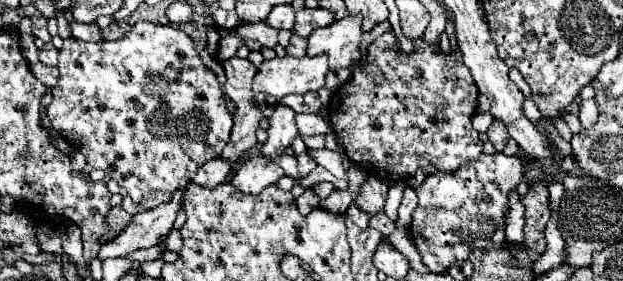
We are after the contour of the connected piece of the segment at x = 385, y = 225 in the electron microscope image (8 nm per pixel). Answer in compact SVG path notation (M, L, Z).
M380 213L380 215L372 215L372 217L370 217L370 227L378 229L384 237L388 237L388 235L394 231L394 223L392 223L384 213Z

